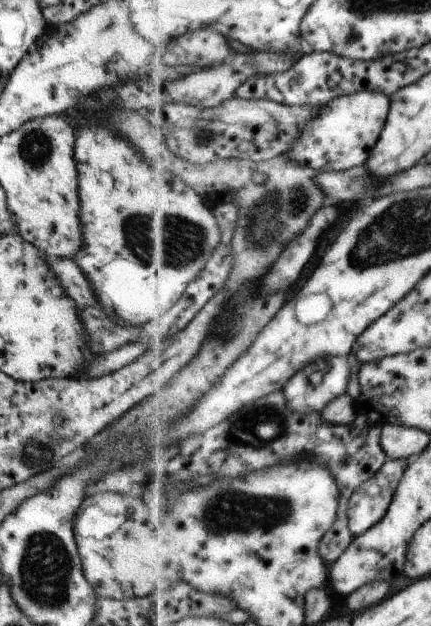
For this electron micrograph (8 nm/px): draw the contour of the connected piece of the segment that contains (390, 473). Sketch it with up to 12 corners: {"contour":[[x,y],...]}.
{"contour":[[389,459],[352,495],[356,538],[390,511],[410,459]]}

